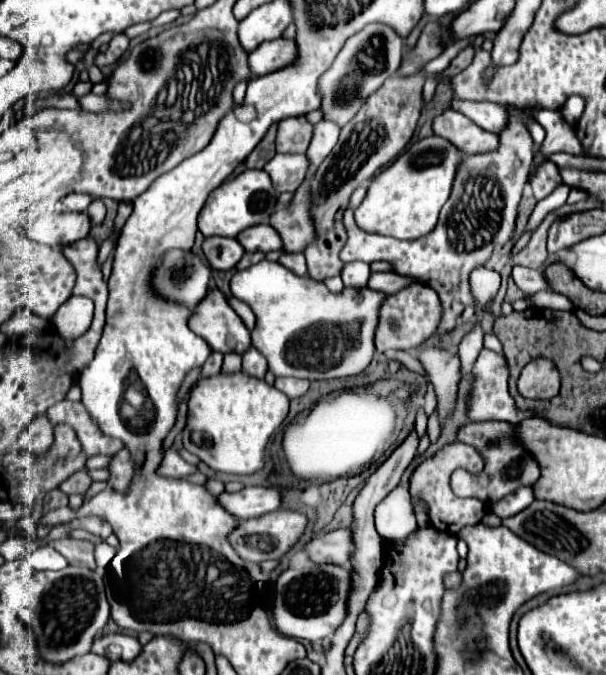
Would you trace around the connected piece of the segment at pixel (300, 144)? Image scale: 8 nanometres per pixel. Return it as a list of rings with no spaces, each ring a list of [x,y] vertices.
[[[304,116],[286,118],[278,124],[276,152],[280,154],[306,154],[312,138],[312,124]]]

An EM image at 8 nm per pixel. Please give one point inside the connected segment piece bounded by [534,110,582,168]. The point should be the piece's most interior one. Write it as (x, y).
(560, 137)

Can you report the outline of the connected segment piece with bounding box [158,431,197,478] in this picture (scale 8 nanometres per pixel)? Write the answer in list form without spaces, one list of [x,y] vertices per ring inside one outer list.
[[[181,431],[174,439],[172,446],[165,452],[162,463],[158,469],[158,474],[182,478],[197,471],[197,467],[184,463],[183,458],[179,455],[179,450],[182,447]]]

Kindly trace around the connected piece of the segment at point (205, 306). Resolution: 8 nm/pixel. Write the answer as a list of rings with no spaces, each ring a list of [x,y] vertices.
[[[214,288],[206,292],[206,298],[192,308],[188,318],[192,332],[202,336],[212,350],[244,352],[250,346],[250,332],[240,320],[240,316],[228,304],[222,290]]]

